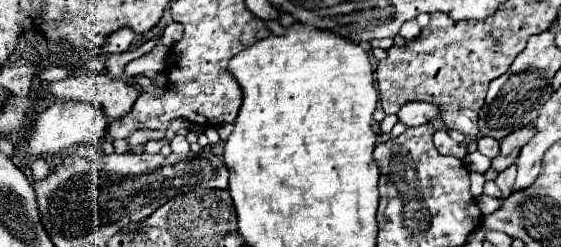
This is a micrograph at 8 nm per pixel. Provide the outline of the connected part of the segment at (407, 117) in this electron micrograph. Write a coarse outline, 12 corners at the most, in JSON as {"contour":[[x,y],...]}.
{"contour":[[428,102],[404,104],[398,118],[422,126],[440,118],[442,108]]}

